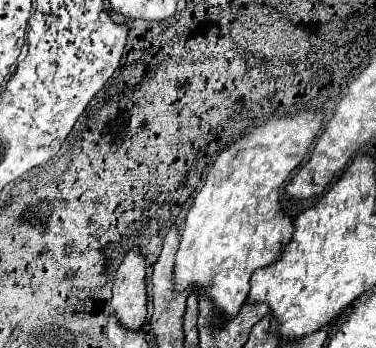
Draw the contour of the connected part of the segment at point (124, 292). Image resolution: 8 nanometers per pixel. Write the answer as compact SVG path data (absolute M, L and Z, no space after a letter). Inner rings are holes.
M132 248L118 266L110 306L126 328L138 330L146 320L146 304L146 258L140 248Z

